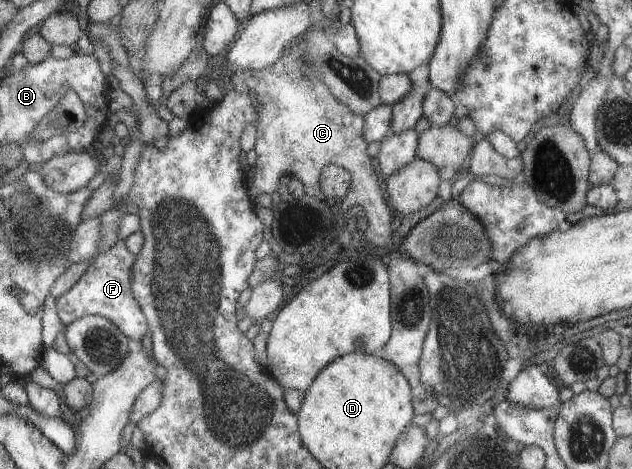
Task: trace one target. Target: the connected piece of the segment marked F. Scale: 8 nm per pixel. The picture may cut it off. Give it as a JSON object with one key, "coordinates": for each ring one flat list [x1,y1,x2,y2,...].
{"coordinates":[[123,239,109,252,98,256,81,281,58,299,61,320,69,326,82,317,104,315,116,323,129,338,142,341,150,331,150,324,144,308,133,292,133,266,136,266,137,258,139,255,129,250]]}

